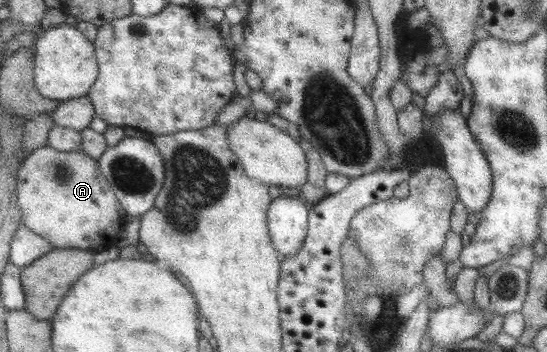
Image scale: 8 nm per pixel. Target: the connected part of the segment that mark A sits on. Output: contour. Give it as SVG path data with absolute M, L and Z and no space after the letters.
M49 146L38 147L37 149L31 150L31 152L22 160L17 167L17 176L16 176L16 201L19 207L19 212L21 212L20 222L29 228L31 232L47 239L53 248L55 249L81 249L84 251L94 251L99 247L109 247L114 245L117 239L119 231L123 229L125 224L129 223L130 216L121 208L119 201L117 200L115 194L108 180L105 180L105 177L101 174L101 171L98 167L98 162L87 156L87 154L82 151L74 152L60 152L50 148Z

